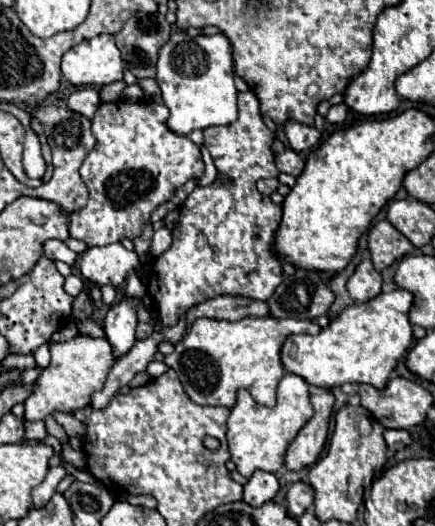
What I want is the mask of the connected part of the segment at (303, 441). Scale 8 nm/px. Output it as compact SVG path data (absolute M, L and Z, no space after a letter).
M323 390L319 394L311 396L311 404L315 408L313 418L301 428L301 432L295 436L295 440L289 444L285 452L285 466L289 470L303 470L319 458L327 432L329 432L329 418L333 410L333 394L329 390Z

